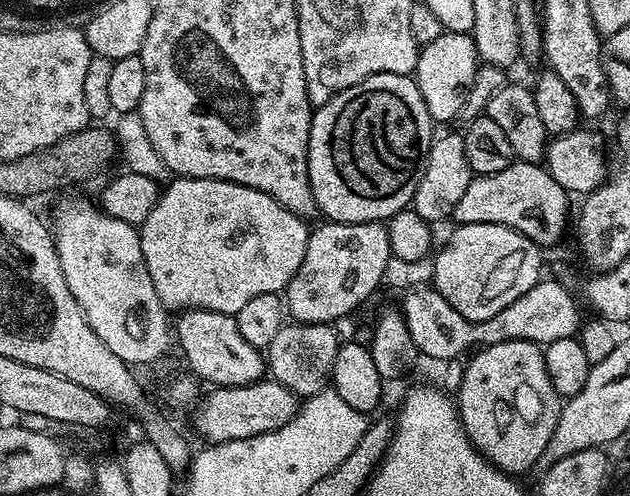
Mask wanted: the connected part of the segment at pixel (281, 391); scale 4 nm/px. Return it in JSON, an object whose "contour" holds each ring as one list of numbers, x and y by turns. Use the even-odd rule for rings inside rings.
{"contour":[[261,380,249,386,218,386,207,392,209,394,204,399,201,397,195,403,192,426,197,436,205,438,203,441,208,444,246,440,274,432,286,425,298,409,298,396,290,392,290,388,271,380]]}

